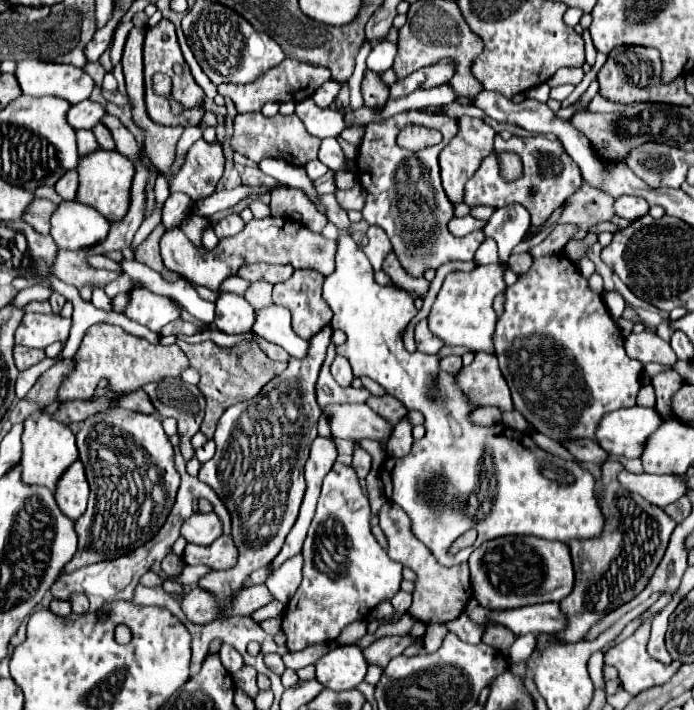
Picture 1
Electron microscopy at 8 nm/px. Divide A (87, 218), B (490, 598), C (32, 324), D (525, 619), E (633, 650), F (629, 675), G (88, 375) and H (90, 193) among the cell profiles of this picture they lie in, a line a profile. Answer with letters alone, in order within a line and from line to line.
A
B
C
D
E F
G
H

